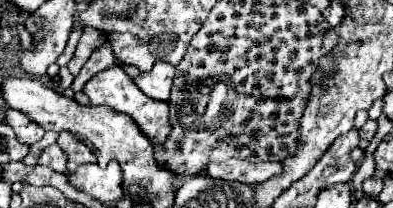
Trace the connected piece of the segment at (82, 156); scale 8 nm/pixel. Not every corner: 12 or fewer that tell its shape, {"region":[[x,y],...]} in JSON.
{"region":[[61,133],[57,143],[67,155],[67,175],[97,157],[69,133]]}

